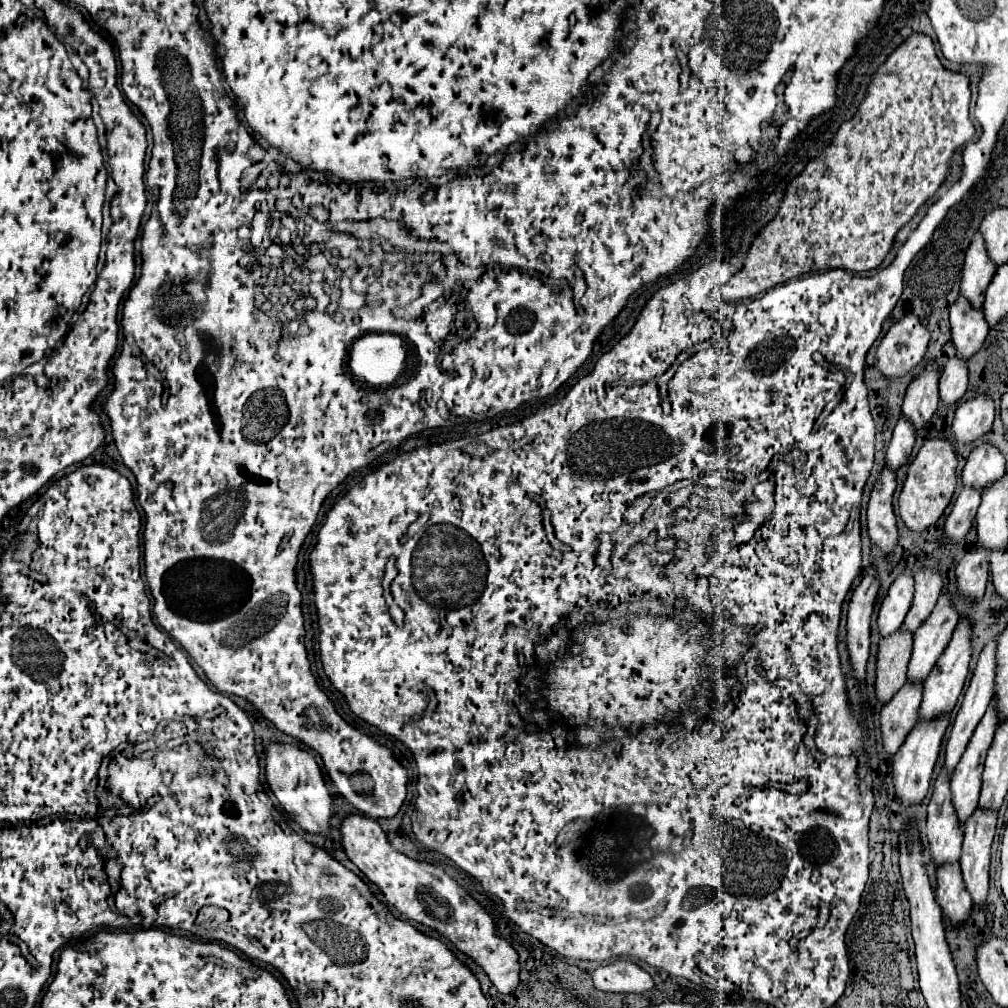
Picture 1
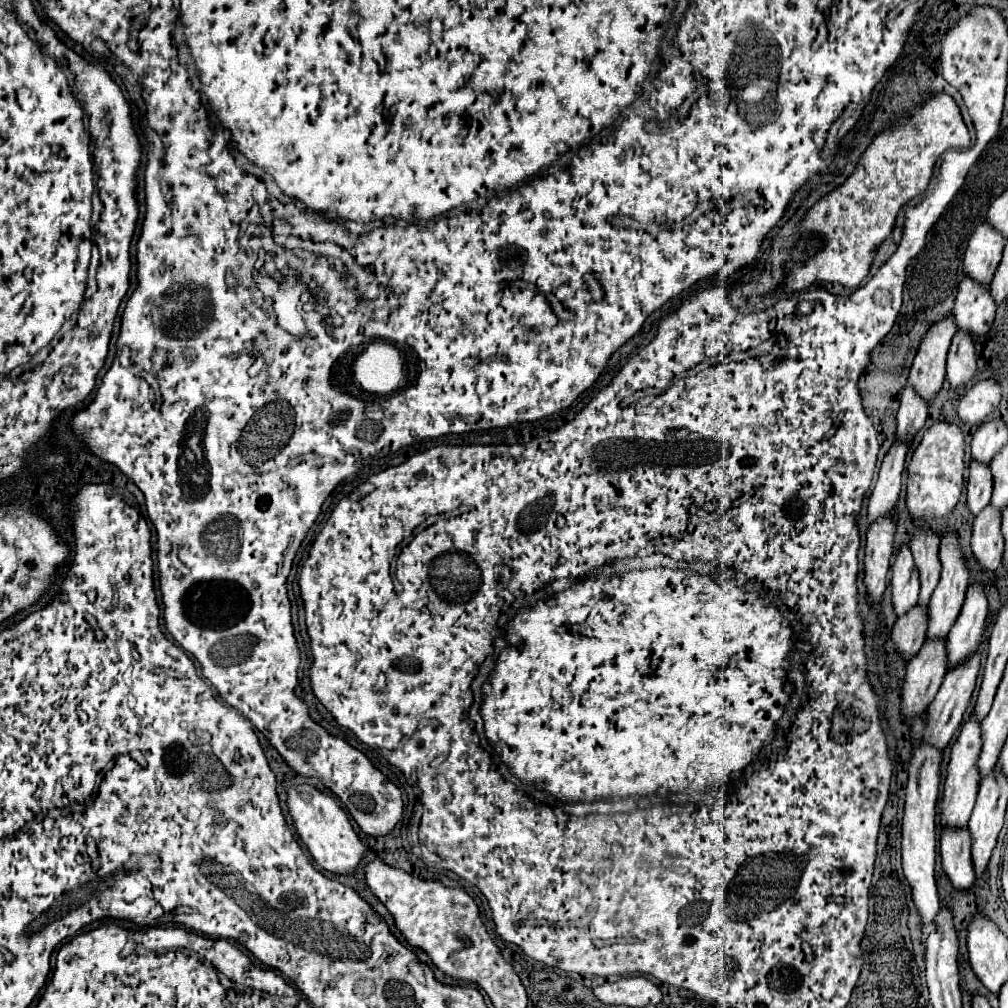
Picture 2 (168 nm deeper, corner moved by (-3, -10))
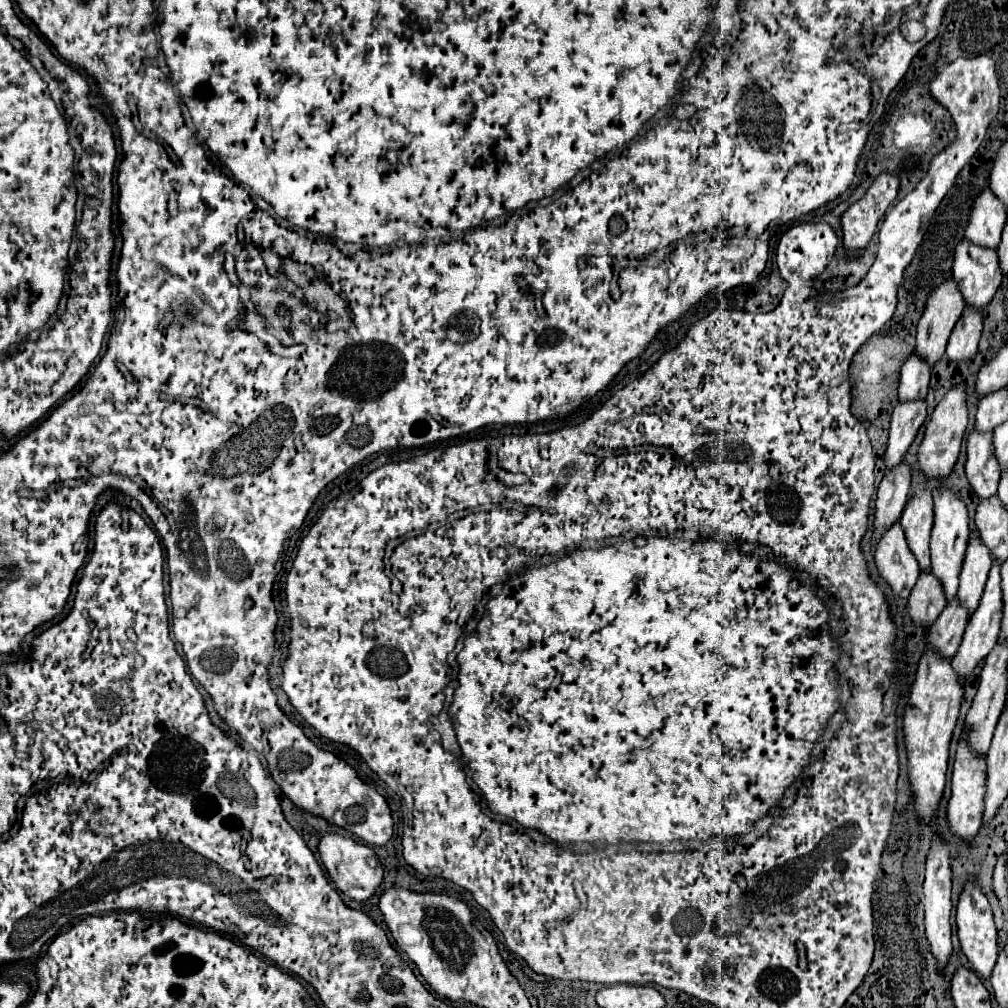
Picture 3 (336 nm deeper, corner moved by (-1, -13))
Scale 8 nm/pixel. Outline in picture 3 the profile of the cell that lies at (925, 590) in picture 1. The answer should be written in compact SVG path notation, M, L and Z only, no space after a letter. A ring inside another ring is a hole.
M919 492L911 498L903 510L901 526L905 530L907 544L915 554L923 572L931 570L929 562L929 534L933 528L933 500L929 492Z

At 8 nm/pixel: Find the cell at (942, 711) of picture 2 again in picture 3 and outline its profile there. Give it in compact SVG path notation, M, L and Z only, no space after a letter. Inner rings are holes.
M993 562L993 568L989 572L989 580L987 580L987 586L985 586L979 610L975 610L975 618L971 618L971 622L967 624L967 630L963 634L963 642L959 646L959 652L951 658L953 672L957 674L961 684L965 684L965 680L973 674L977 664L995 648L995 644L997 644L995 642L995 634L999 634L1001 608L1003 608L1003 602L1001 602L1001 590L999 590L999 566L997 566L997 562Z

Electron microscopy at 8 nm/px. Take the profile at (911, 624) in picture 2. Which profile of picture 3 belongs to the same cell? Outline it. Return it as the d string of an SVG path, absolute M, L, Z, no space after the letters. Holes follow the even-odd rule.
M923 574L919 576L919 582L915 584L909 600L907 600L907 612L915 626L929 628L935 618L943 612L947 602L943 602L943 590L939 590L939 582L935 582L935 576Z

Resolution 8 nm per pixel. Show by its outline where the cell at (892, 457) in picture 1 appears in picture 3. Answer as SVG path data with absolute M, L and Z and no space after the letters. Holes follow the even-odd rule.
M911 354L901 368L899 402L925 400L929 390L929 376L931 376L931 368L923 360L919 360L919 356Z

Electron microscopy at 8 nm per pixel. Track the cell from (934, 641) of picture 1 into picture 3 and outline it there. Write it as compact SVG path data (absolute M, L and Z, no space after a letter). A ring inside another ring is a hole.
M947 490L935 492L933 502L935 502L935 524L931 532L931 566L933 566L933 574L943 584L947 602L951 602L957 596L959 574L965 562L967 544L969 544L969 516L967 516L967 508L961 502L961 498L953 492L947 492Z

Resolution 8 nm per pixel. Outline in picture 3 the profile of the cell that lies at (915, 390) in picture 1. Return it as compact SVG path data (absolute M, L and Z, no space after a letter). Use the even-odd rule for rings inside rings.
M953 280L935 288L927 300L927 308L917 324L917 346L915 354L925 360L931 368L941 360L947 348L947 340L961 318L965 308L963 296L959 294Z

